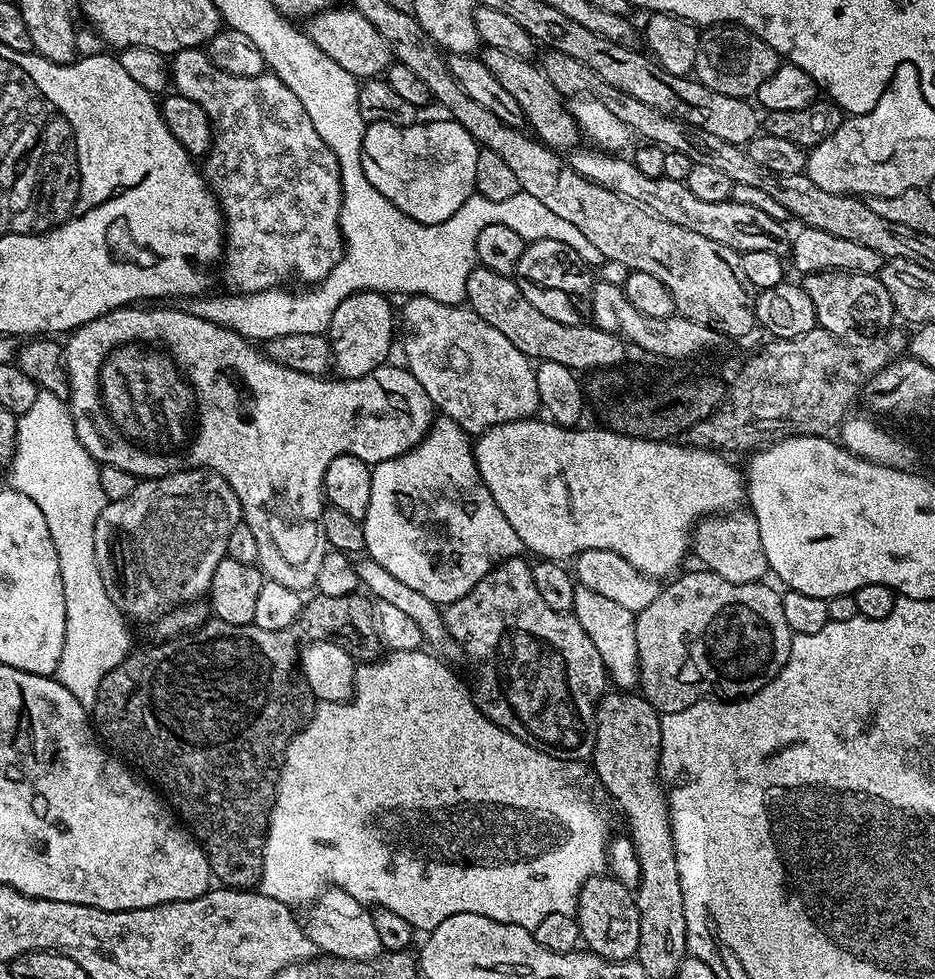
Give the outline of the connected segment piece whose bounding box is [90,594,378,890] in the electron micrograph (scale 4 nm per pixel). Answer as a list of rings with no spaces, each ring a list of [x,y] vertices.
[[[319,594],[313,595],[313,597],[309,604],[307,601],[301,607],[300,617],[289,628],[282,630],[262,630],[262,626],[253,623],[234,626],[230,622],[208,618],[199,628],[194,628],[191,632],[184,633],[183,636],[161,639],[156,642],[160,644],[154,645],[153,648],[137,647],[129,652],[128,657],[122,662],[118,662],[118,666],[114,666],[114,670],[110,670],[110,674],[106,674],[106,678],[102,678],[102,686],[98,686],[98,698],[90,710],[90,719],[99,739],[125,764],[139,770],[143,779],[153,789],[158,790],[159,795],[167,801],[171,811],[179,817],[184,827],[200,841],[200,849],[206,854],[208,864],[212,867],[213,877],[226,888],[248,890],[259,881],[260,867],[264,864],[264,834],[268,831],[268,813],[272,806],[278,779],[278,761],[283,757],[289,742],[308,723],[314,711],[314,697],[302,683],[301,673],[298,671],[302,641],[332,640],[353,653],[360,652],[359,659],[364,662],[373,659],[375,652],[372,651],[378,648],[373,636],[374,625],[369,601],[364,601],[360,594],[342,598],[330,598]]]

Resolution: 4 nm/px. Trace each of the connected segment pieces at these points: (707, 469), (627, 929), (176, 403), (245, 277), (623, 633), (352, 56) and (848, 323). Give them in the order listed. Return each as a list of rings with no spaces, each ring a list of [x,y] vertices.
[[[529,418],[494,425],[480,434],[474,444],[476,469],[482,482],[490,490],[494,502],[498,502],[498,510],[502,510],[502,514],[506,514],[506,522],[510,522],[510,526],[514,526],[514,534],[518,534],[518,538],[524,543],[524,547],[529,553],[531,551],[537,552],[535,554],[537,557],[563,561],[564,556],[574,558],[579,552],[586,550],[610,550],[614,554],[626,558],[626,562],[630,562],[630,566],[638,569],[643,576],[668,578],[681,571],[684,559],[690,552],[692,529],[700,523],[703,517],[728,514],[739,509],[745,503],[746,481],[744,473],[739,467],[736,469],[728,461],[731,459],[727,455],[711,452],[705,448],[694,448],[684,442],[676,444],[680,442],[661,442],[659,440],[643,440],[637,436],[623,436],[604,426],[599,426],[600,428],[584,428],[585,426],[563,428],[562,425],[549,422],[547,419],[544,419],[545,421],[538,419]]]
[[[610,874],[594,875],[582,886],[578,902],[574,905],[574,915],[587,951],[595,952],[604,960],[631,960],[635,957],[640,911],[633,889],[622,886],[622,882]]]
[[[125,306],[122,308],[115,308],[113,312],[107,312],[102,314],[98,318],[94,318],[90,322],[86,322],[80,328],[75,328],[73,332],[67,337],[68,345],[65,343],[62,348],[62,359],[64,361],[64,369],[68,372],[68,391],[70,395],[67,397],[66,403],[69,408],[72,409],[72,421],[74,422],[74,430],[78,434],[78,442],[82,442],[82,446],[88,451],[97,464],[106,466],[118,466],[118,470],[126,470],[132,476],[139,478],[140,480],[157,480],[163,476],[169,476],[175,472],[185,472],[191,468],[206,468],[210,472],[217,472],[221,478],[230,486],[230,490],[234,490],[234,494],[238,498],[240,503],[240,514],[242,522],[246,526],[250,526],[250,531],[254,533],[254,539],[258,541],[258,558],[256,564],[265,577],[274,582],[279,582],[281,586],[290,586],[290,590],[299,592],[301,594],[307,593],[307,588],[311,589],[315,585],[318,578],[318,570],[322,566],[322,558],[326,551],[323,543],[317,542],[312,544],[312,532],[314,536],[314,525],[320,519],[320,509],[322,507],[322,501],[324,500],[324,475],[326,474],[326,466],[330,462],[334,462],[334,458],[339,456],[353,456],[359,460],[364,460],[369,466],[382,462],[383,460],[389,460],[390,458],[398,458],[402,454],[406,454],[413,448],[416,443],[423,436],[428,433],[429,428],[432,427],[432,421],[434,419],[434,407],[431,401],[428,400],[425,390],[418,384],[418,379],[414,378],[414,374],[408,371],[404,366],[399,368],[391,368],[391,366],[385,366],[383,368],[375,368],[370,370],[370,374],[362,374],[362,378],[354,378],[353,380],[342,380],[339,378],[325,378],[324,376],[311,376],[310,374],[302,374],[298,370],[290,370],[286,366],[282,366],[278,362],[274,362],[266,354],[260,352],[255,343],[251,340],[247,340],[244,336],[234,334],[230,330],[226,330],[222,326],[214,326],[212,322],[206,322],[202,318],[194,318],[192,314],[186,314],[182,310],[172,308],[160,308],[164,306]]]
[[[203,47],[187,48],[175,53],[170,60],[170,80],[175,91],[179,95],[190,98],[190,102],[198,102],[202,110],[212,123],[212,147],[208,149],[202,160],[202,175],[208,181],[208,189],[216,198],[216,203],[220,206],[220,211],[224,217],[224,251],[222,253],[222,265],[224,264],[224,284],[225,289],[236,294],[247,294],[249,292],[271,292],[279,289],[283,280],[288,280],[291,276],[297,276],[300,280],[305,280],[305,285],[315,286],[321,280],[327,278],[330,270],[340,261],[344,255],[344,237],[340,234],[340,211],[342,210],[342,182],[340,181],[340,164],[334,158],[334,154],[322,138],[318,138],[318,132],[314,130],[314,124],[306,115],[306,110],[302,110],[302,102],[291,93],[277,76],[269,71],[258,74],[254,78],[242,78],[238,74],[226,74],[226,70],[218,70],[214,62]]]
[[[577,587],[572,607],[577,622],[586,630],[590,642],[598,649],[609,681],[617,689],[632,690],[640,683],[640,663],[638,662],[638,640],[636,634],[636,613],[626,610],[618,602],[603,597],[594,590]]]
[[[351,6],[327,8],[324,12],[307,17],[306,24],[306,36],[314,46],[318,46],[322,54],[338,62],[338,66],[342,66],[342,70],[346,70],[351,76],[376,78],[384,74],[393,63],[394,57],[386,38],[382,38],[382,34],[374,30],[373,24],[367,18],[362,18],[362,14]]]
[[[809,272],[803,277],[802,287],[814,302],[816,323],[830,334],[841,338],[867,338],[893,327],[894,309],[886,286],[879,275],[857,272]]]

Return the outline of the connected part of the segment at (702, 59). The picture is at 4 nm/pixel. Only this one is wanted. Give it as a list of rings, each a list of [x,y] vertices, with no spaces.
[[[710,24],[700,34],[694,76],[712,92],[726,94],[730,98],[752,98],[758,86],[762,86],[762,82],[766,82],[766,78],[778,70],[780,63],[780,53],[762,42],[762,38],[758,38],[758,34],[745,25]]]

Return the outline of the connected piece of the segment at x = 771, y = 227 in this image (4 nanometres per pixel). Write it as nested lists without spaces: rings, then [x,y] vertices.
[[[577,146],[567,153],[568,165],[573,170],[582,174],[582,178],[598,186],[606,186],[606,190],[614,190],[614,194],[633,200],[635,204],[640,204],[666,222],[674,222],[674,226],[694,230],[694,234],[703,234],[713,242],[722,242],[722,246],[730,246],[739,253],[746,250],[770,250],[784,254],[789,251],[790,232],[784,229],[785,225],[770,218],[756,206],[746,206],[730,198],[722,202],[702,202],[702,198],[690,194],[687,183],[683,180],[671,180],[665,176],[650,178],[649,175],[642,174],[642,170],[638,170],[638,166],[634,166],[630,158],[584,147]]]

